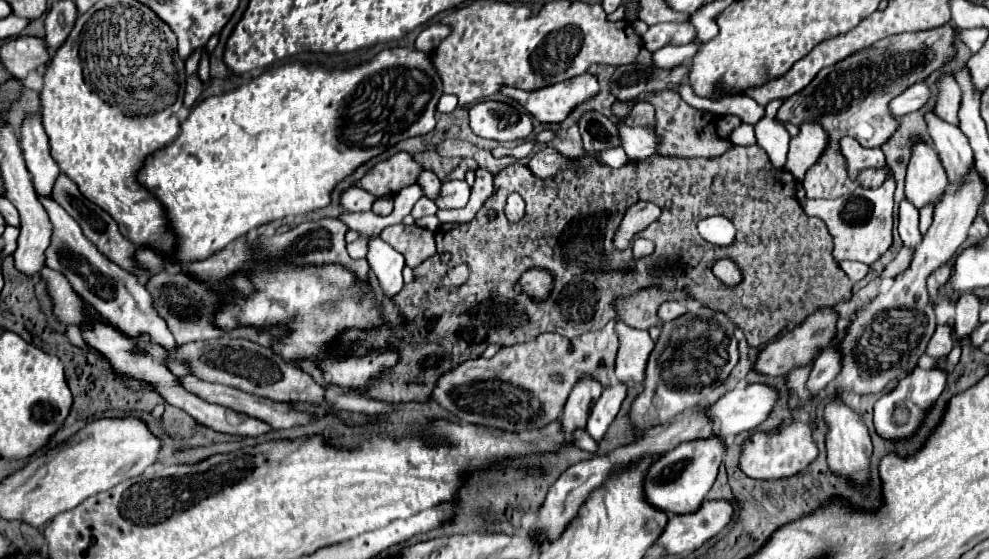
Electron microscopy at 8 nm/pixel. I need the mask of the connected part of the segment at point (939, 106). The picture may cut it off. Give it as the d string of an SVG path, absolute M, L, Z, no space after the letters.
M942 76L940 82L938 82L938 102L936 102L936 108L934 112L938 114L938 118L958 126L958 106L960 106L960 100L962 100L962 90L958 86L958 82L954 82L952 76Z

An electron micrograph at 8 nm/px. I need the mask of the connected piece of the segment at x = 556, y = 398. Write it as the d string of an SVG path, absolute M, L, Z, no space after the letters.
M608 322L598 332L586 332L578 338L564 338L560 334L540 334L534 342L518 344L512 348L502 348L492 360L476 358L460 364L456 370L444 374L434 388L432 400L452 412L458 420L466 424L478 424L486 428L510 430L510 432L530 432L544 430L550 422L558 422L564 410L564 402L578 378L582 374L594 374L602 386L610 386L610 372L614 368L614 358L618 352L618 334L614 330L614 322Z

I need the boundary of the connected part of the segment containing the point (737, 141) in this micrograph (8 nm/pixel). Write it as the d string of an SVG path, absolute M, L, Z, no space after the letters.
M742 124L742 126L736 128L736 130L730 134L730 138L726 138L726 140L730 140L734 146L752 146L752 144L756 144L756 138L754 138L754 126Z

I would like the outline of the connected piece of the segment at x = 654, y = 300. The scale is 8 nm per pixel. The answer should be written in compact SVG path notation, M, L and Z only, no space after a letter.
M646 288L638 290L636 294L618 298L618 310L622 320L636 330L650 330L652 326L662 326L664 322L658 318L658 306L666 300L682 300L686 294L676 292L662 292L660 288Z

